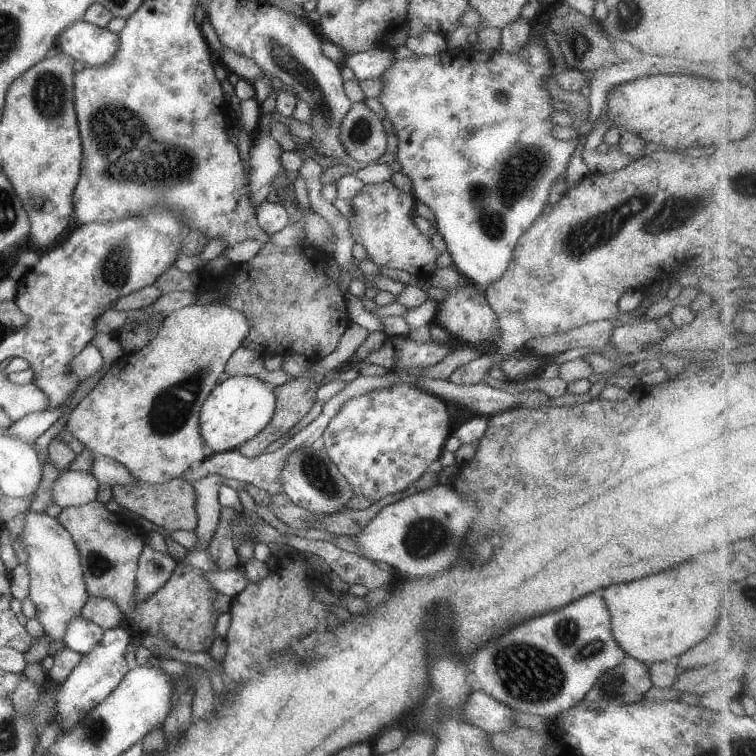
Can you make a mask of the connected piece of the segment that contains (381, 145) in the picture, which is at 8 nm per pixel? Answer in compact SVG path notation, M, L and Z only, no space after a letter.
M364 101L353 103L340 128L340 141L354 162L377 162L387 150L382 121Z

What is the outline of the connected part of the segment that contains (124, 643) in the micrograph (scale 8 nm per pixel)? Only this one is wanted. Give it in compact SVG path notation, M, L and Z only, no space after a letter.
M121 626L106 629L101 640L87 654L82 655L80 662L57 691L55 716L51 722L59 720L62 726L60 733L71 729L94 705L107 698L108 694L119 686L122 678L130 671L124 657L128 644L128 634Z

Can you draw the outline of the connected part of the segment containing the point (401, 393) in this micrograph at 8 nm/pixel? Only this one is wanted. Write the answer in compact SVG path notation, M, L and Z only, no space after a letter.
M405 385L392 386L352 398L342 406L339 414L332 418L325 429L324 447L353 494L378 501L384 496L407 490L425 471L433 469L433 463L444 452L444 444L450 436L450 416L446 406L440 398Z

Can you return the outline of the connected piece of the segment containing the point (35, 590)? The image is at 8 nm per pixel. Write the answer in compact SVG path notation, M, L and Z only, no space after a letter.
M27 510L17 516L24 518L24 528L20 536L28 553L28 561L25 564L30 573L29 598L36 606L35 618L54 641L62 641L67 625L81 615L81 609L90 597L83 580L75 543L68 530L65 530L56 518L50 518L46 513L38 514Z

